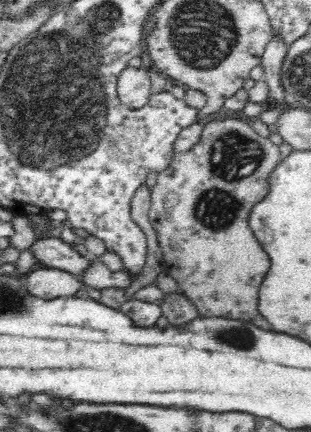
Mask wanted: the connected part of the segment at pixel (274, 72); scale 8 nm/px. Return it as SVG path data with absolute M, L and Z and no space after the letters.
M273 33L270 43L266 45L266 49L262 52L261 67L263 70L262 81L268 84L270 88L270 103L282 102L282 84L280 81L280 70L287 53L287 44L279 33Z

